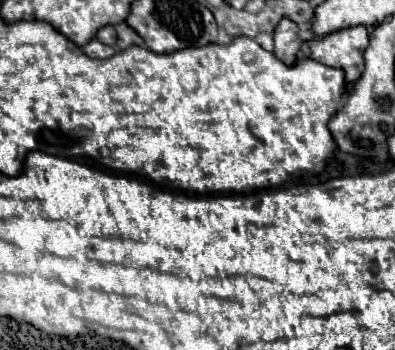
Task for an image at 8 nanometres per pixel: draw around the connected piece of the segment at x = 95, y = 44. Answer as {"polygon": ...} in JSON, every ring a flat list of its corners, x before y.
{"polygon":[[91,38,85,46,83,46,83,52,91,58,109,58,115,54,115,50,107,44,101,44,97,38]]}

